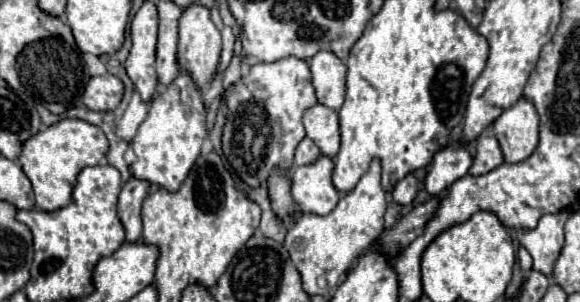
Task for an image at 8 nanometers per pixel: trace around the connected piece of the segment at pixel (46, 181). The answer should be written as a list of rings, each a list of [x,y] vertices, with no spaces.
[[[60,119],[58,123],[46,127],[38,135],[32,135],[18,157],[18,163],[26,177],[30,179],[36,195],[36,209],[56,211],[66,207],[72,199],[72,189],[76,185],[78,173],[88,165],[98,165],[108,151],[108,139],[96,125],[82,119]]]

